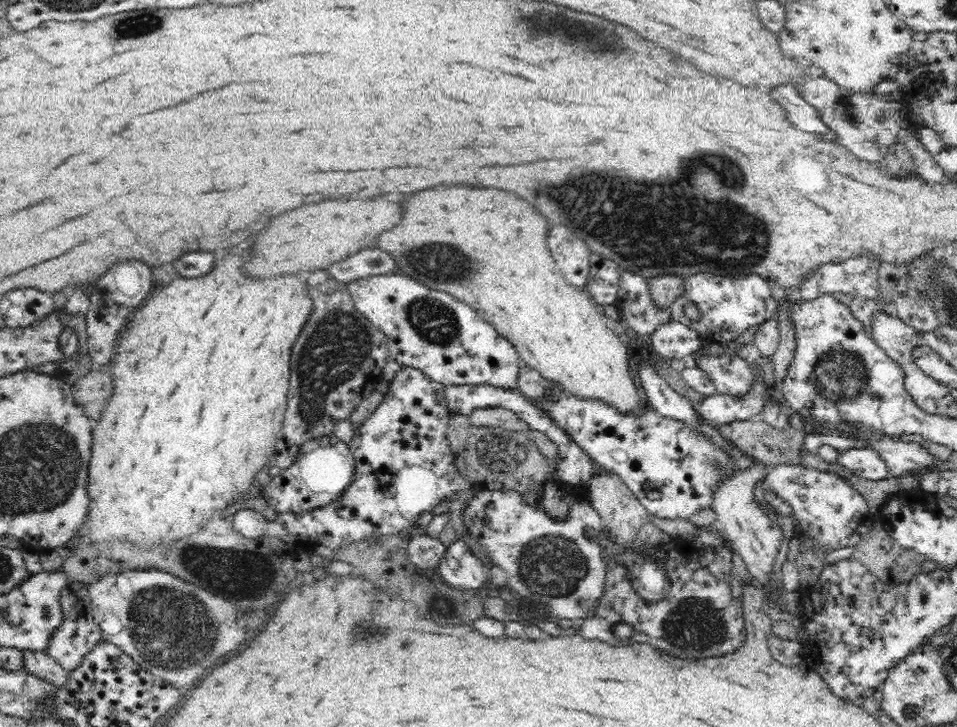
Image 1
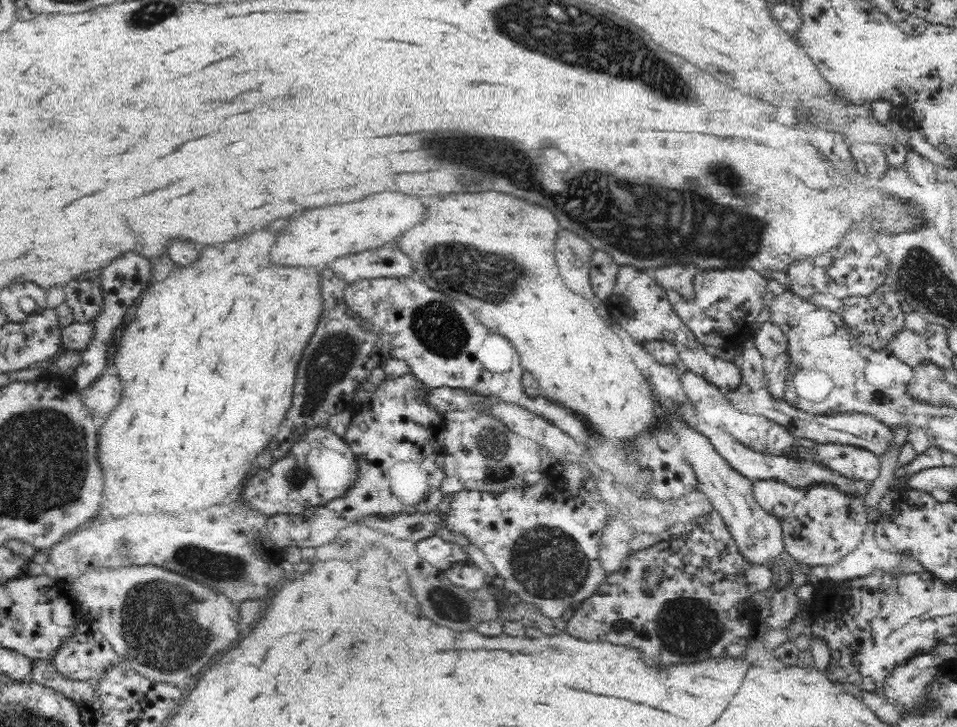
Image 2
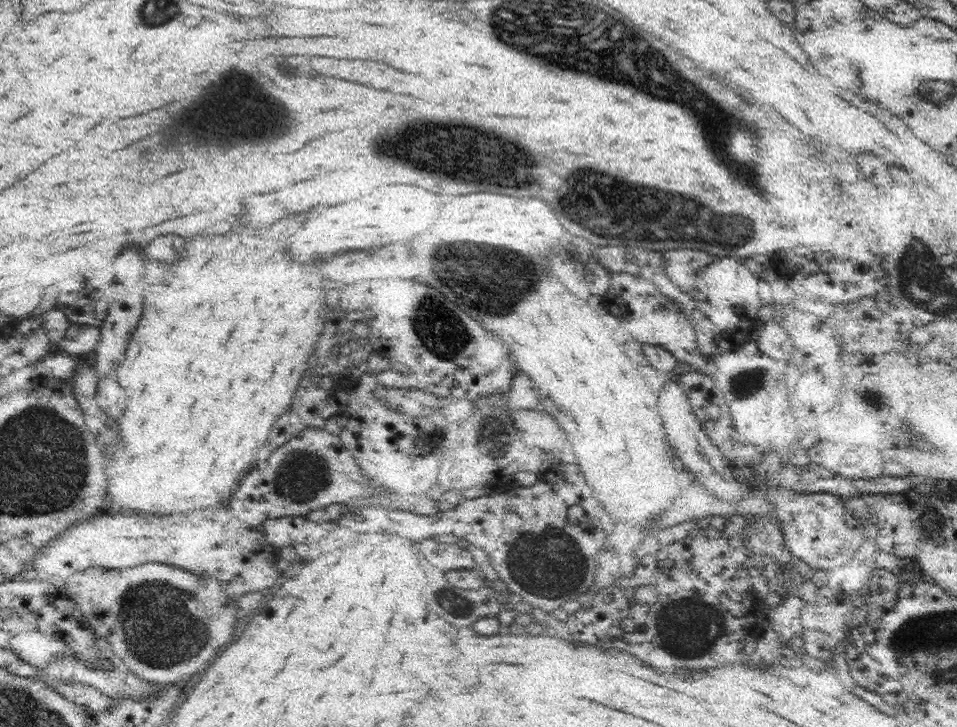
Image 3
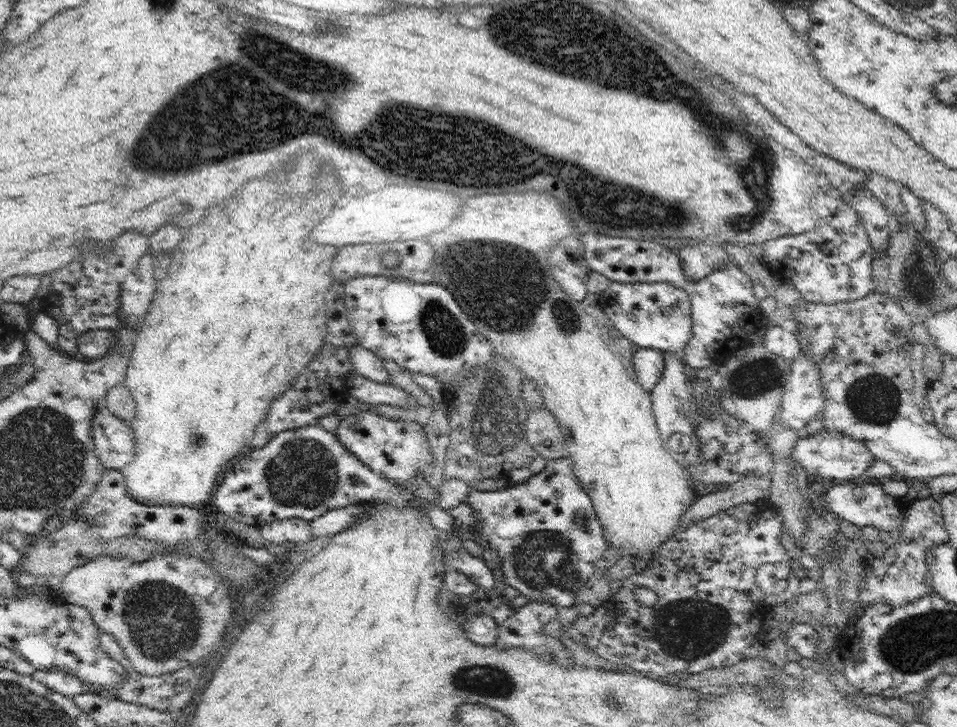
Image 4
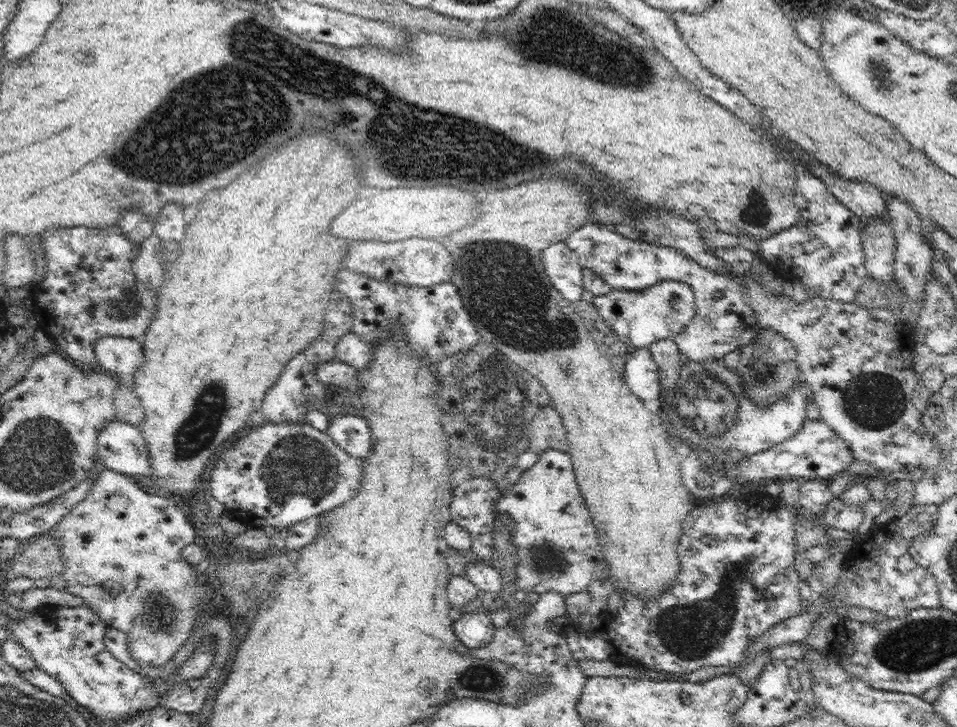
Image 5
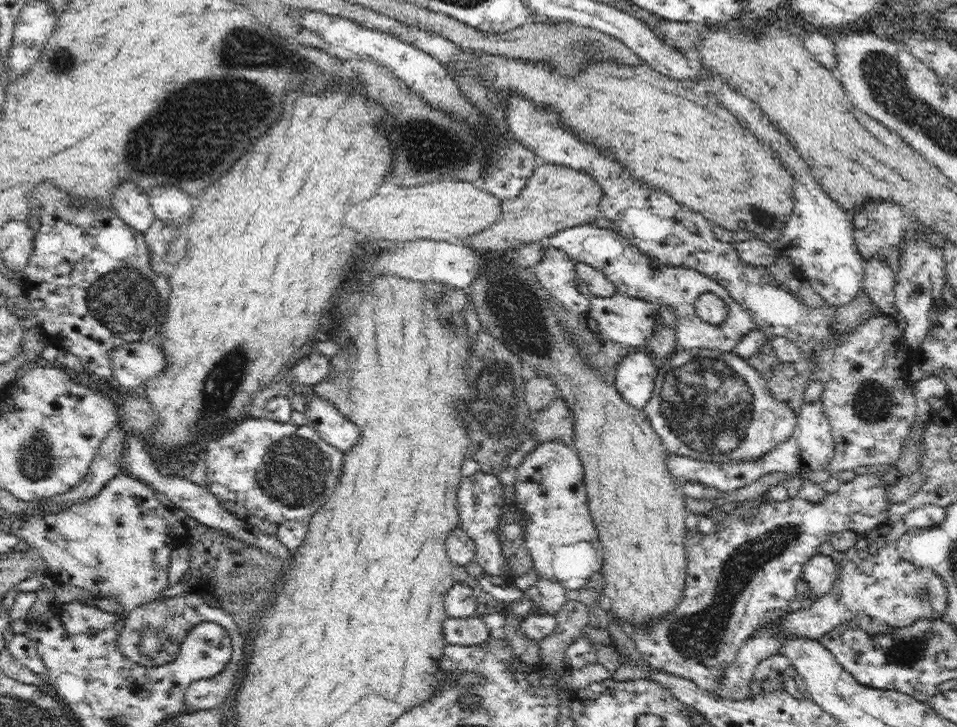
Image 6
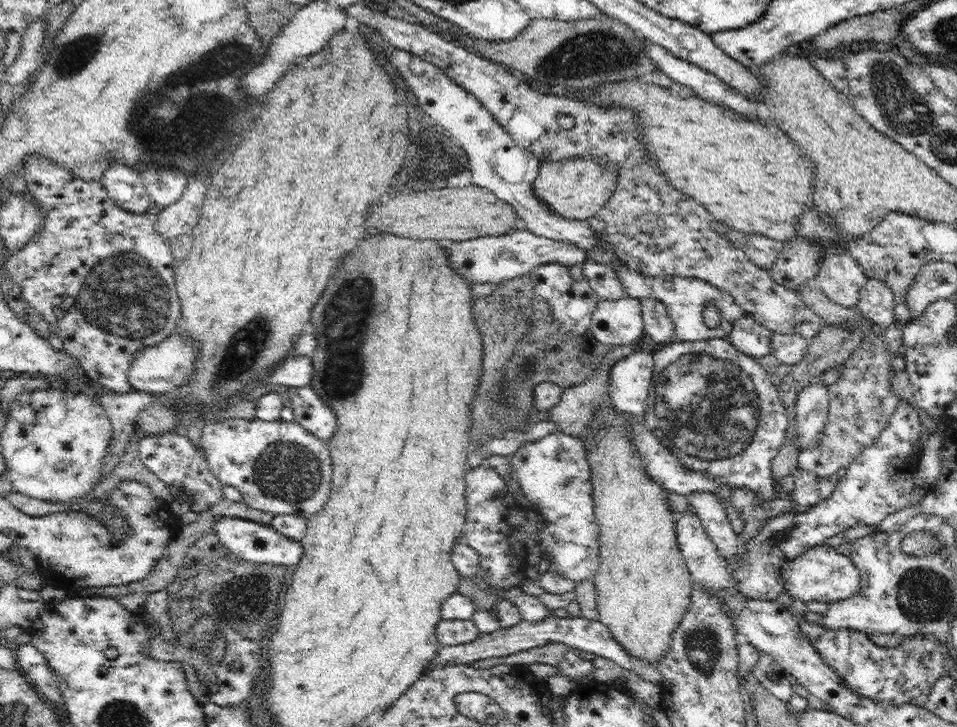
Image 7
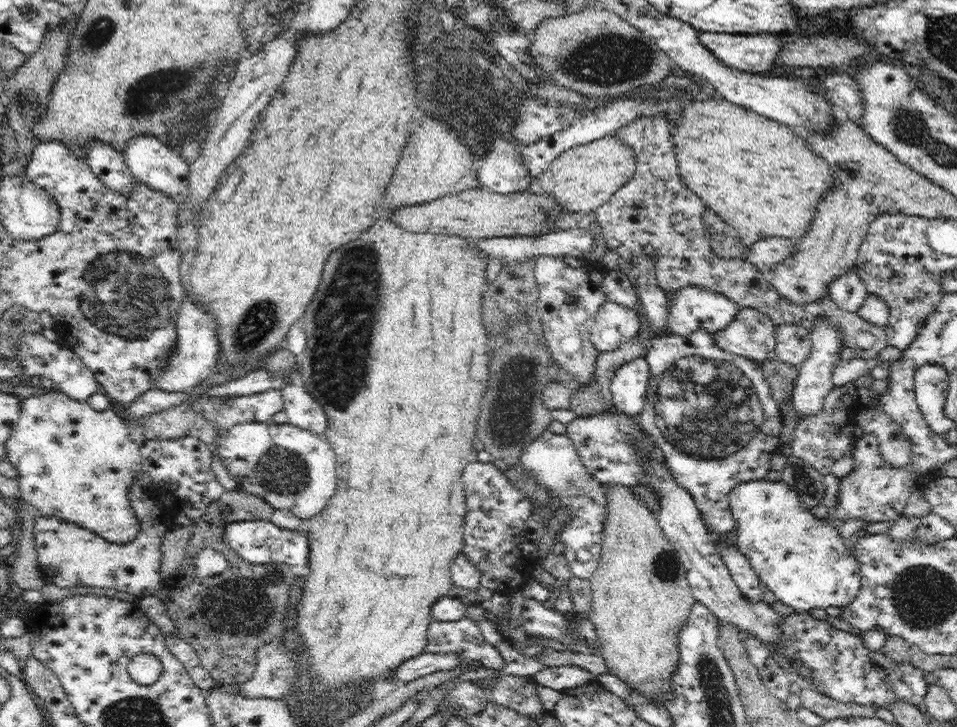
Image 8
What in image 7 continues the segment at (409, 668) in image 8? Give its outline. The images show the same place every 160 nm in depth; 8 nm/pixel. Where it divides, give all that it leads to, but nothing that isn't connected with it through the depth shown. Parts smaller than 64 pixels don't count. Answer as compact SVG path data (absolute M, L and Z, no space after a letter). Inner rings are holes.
M553 613L552 616L544 618L542 622L527 622L523 620L518 622L512 628L498 628L496 632L490 634L480 633L475 641L468 644L459 644L454 646L440 646L438 654L432 662L432 665L470 665L475 660L484 660L484 658L492 658L493 656L508 656L520 650L530 650L537 646L544 646L548 643L562 643L569 648L584 650L584 652L592 652L598 656L609 658L612 662L618 663L622 668L631 670L636 674L652 681L654 684L663 685L662 673L658 670L657 665L652 665L648 661L642 661L636 657L632 657L624 651L624 647L618 643L618 640L610 633L610 630L599 620L591 620L582 616L573 618L562 613Z

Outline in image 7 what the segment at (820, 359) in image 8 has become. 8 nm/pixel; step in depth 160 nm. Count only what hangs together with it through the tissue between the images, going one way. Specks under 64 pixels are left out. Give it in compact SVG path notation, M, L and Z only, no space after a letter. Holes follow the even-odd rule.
M818 379L810 382L798 392L795 411L797 428L795 447L799 450L811 448L818 443L818 436L826 424L829 412L828 386Z

